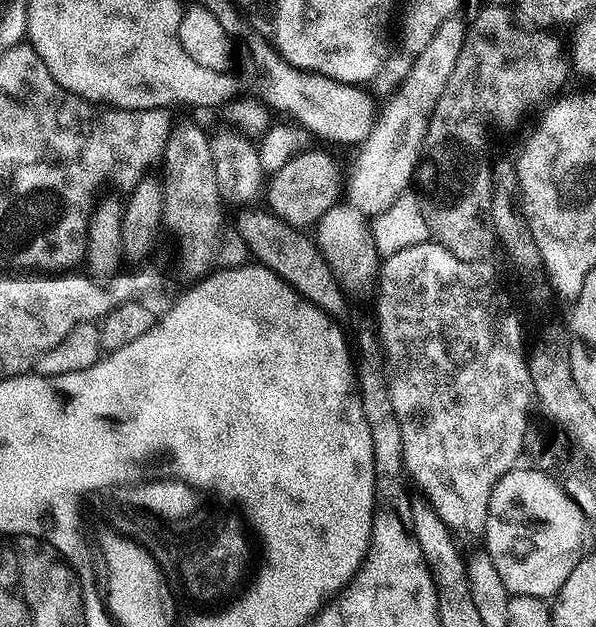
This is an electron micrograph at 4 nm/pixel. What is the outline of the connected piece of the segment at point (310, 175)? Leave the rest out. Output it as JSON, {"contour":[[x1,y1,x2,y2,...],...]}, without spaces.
{"contour":[[307,148,293,155,266,179,265,194,266,190,265,206,268,210,295,227,314,227,340,199,339,166,329,155]]}

